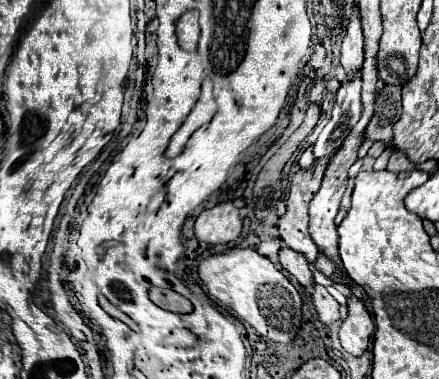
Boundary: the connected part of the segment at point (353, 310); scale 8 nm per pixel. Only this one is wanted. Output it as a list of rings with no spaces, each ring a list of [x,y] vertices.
[[[348,298],[348,318],[340,326],[340,344],[352,356],[362,356],[368,350],[376,326],[358,298]]]

